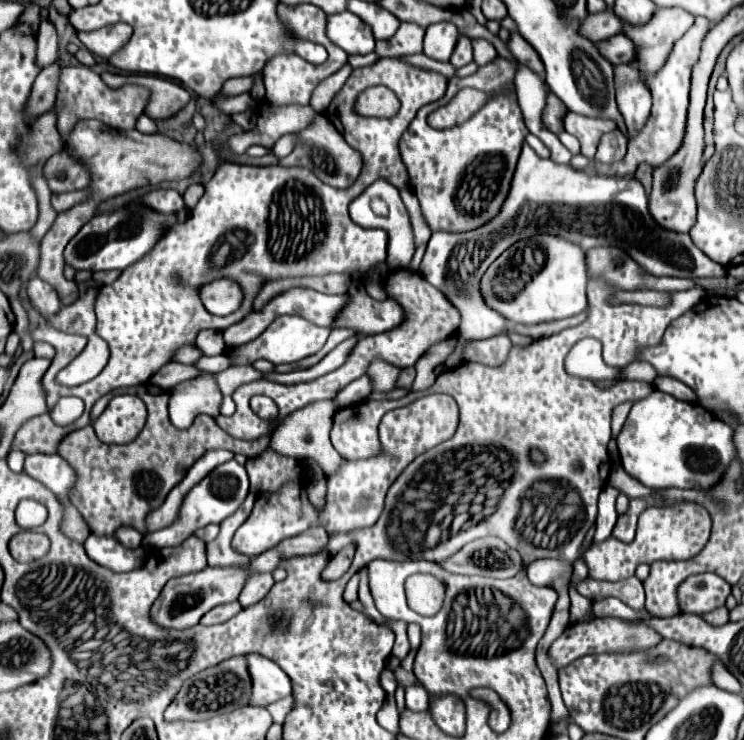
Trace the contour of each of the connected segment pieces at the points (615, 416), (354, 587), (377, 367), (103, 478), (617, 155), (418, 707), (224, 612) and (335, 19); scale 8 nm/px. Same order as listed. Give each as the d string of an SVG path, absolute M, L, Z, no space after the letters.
M626 401L626 403L622 403L622 405L618 405L618 407L614 409L614 413L612 413L612 435L614 435L614 437L620 433L624 421L626 421L626 417L628 417L630 407L632 407L632 403Z
M356 573L356 575L348 581L348 585L346 585L344 599L346 599L348 603L352 603L352 601L356 601L356 599L358 599L358 583L360 583L360 573Z
M372 359L372 363L368 365L368 379L372 383L372 393L390 393L392 389L396 389L398 377L400 377L402 369L384 361L384 359Z
M144 383L138 387L122 389L122 393L138 395L144 399L148 409L146 425L132 443L106 445L96 437L92 427L84 427L66 435L58 445L58 453L68 459L74 471L78 471L80 479L80 501L74 501L72 505L82 513L90 531L98 535L114 535L120 527L134 527L140 533L146 533L144 515L148 515L150 509L162 505L172 487L184 479L186 471L206 451L228 449L232 453L256 457L266 449L266 443L270 441L270 437L242 441L223 434L218 423L210 423L210 415L198 415L192 429L176 431L168 418L168 402L172 395L170 389L158 389L152 383Z
M618 129L608 133L608 135L604 135L600 145L598 145L598 153L596 153L594 161L606 163L606 165L622 161L624 155L626 155L626 143L628 143L626 137Z
M408 687L406 689L406 709L414 713L428 711L428 693L424 687Z
M234 601L234 603L226 603L226 605L218 605L218 607L210 609L210 611L200 619L200 623L202 623L202 625L224 623L224 621L228 621L230 617L234 617L236 613L240 613L240 609L242 609L242 605L240 605L238 601Z
M350 11L328 15L326 35L348 55L366 55L374 51L374 37L370 27Z

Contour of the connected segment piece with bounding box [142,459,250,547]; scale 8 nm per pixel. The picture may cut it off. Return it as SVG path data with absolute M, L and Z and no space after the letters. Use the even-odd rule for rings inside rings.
M234 459L228 463L222 463L218 469L214 469L212 473L208 473L198 485L194 485L190 489L190 493L184 497L178 517L170 527L164 527L160 531L148 533L142 539L142 545L148 547L176 547L182 541L186 541L196 529L206 527L210 523L222 523L222 519L226 519L228 515L232 515L240 503L244 501L244 497L248 495L248 473L242 465L238 465Z

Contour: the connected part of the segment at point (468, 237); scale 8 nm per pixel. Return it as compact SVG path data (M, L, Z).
M524 143L502 215L498 215L494 223L486 223L482 231L466 231L466 235L446 235L438 231L432 233L428 241L422 259L426 267L420 267L420 275L442 291L460 311L462 319L458 335L470 335L470 339L490 339L504 333L510 335L506 317L486 305L480 291L480 279L514 241L528 239L538 233L562 235L564 239L582 245L582 249L618 245L642 269L658 277L726 277L726 267L708 259L692 243L688 233L674 233L654 221L648 209L648 193L638 179L608 177L594 171L578 171L570 165L558 165L550 159L540 159L534 149Z

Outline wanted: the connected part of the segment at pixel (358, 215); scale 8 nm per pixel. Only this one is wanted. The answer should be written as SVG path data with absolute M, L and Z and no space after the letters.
M376 179L360 197L356 197L350 205L350 217L354 223L358 223L360 227L380 228L388 231L388 259L386 265L390 269L400 269L400 267L408 267L408 261L414 255L414 239L410 235L410 223L408 223L408 215L406 215L406 207L398 195L398 189L388 183L386 179Z

